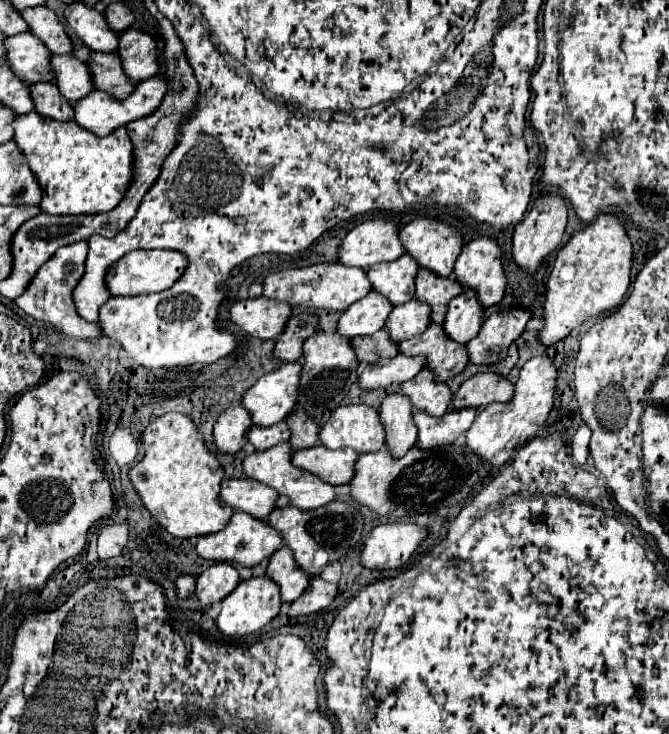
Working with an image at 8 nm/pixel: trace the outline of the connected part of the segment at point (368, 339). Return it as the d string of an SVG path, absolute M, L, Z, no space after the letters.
M380 329L374 335L364 335L358 339L352 339L352 345L358 355L358 361L364 365L376 363L378 359L386 359L386 357L396 357L400 353L398 343L394 343L390 339L386 329Z

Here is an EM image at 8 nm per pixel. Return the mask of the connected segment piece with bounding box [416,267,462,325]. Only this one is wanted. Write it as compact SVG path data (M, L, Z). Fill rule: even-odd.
M420 269L416 275L416 297L430 303L432 321L442 325L448 303L462 293L462 285L454 277L440 277L428 269Z

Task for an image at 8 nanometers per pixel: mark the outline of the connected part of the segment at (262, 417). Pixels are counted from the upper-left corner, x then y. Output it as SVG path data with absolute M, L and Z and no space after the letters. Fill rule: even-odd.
M284 363L282 367L260 377L246 393L244 407L250 411L254 425L270 427L284 421L298 401L302 363Z

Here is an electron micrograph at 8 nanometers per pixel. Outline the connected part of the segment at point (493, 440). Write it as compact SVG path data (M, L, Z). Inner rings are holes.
M534 357L524 363L520 369L520 379L516 383L516 395L508 403L492 403L484 407L472 427L466 433L466 445L480 453L480 457L492 465L502 467L514 449L522 447L534 433L546 423L552 407L554 407L554 389L556 389L558 369L554 361L548 357Z

